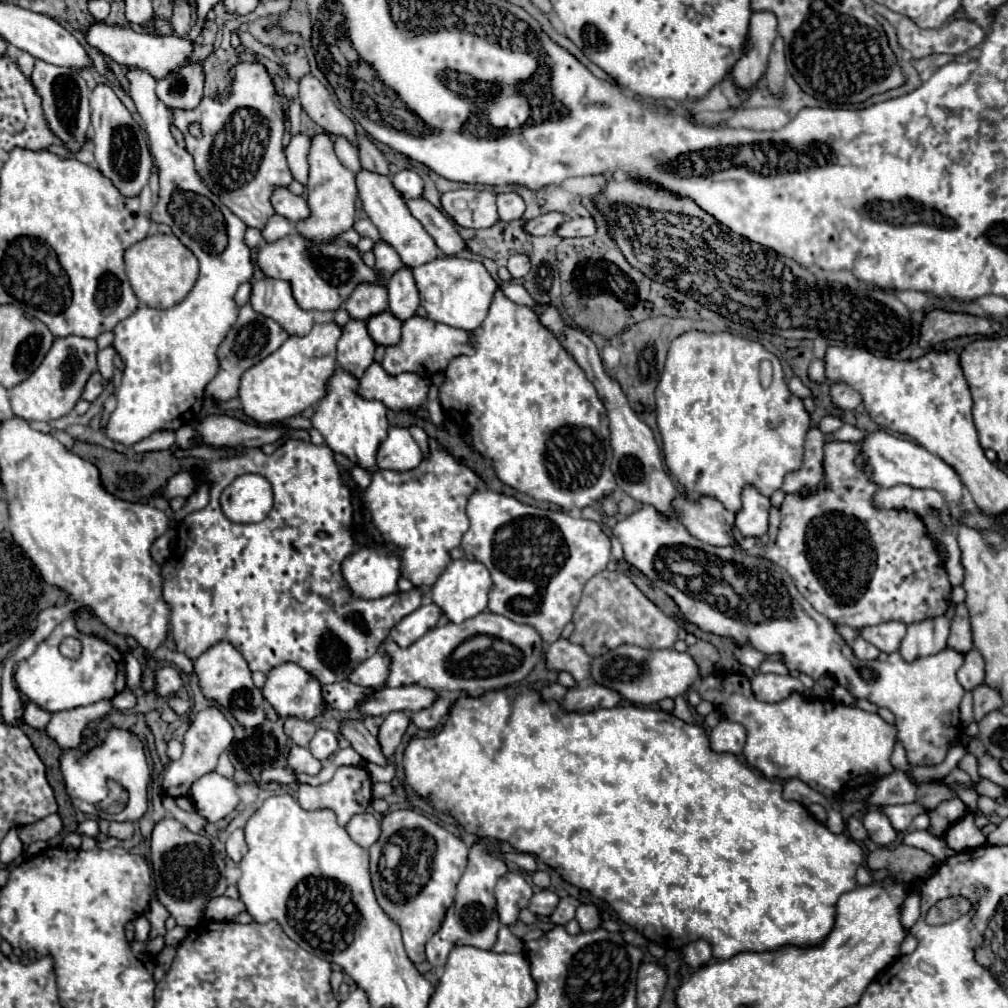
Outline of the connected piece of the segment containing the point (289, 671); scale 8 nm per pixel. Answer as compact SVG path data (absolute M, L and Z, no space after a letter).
M281 664L277 668L273 668L269 674L267 674L267 684L263 688L263 696L265 700L279 712L281 718L305 718L305 720L315 720L319 716L323 716L329 706L323 698L323 692L321 692L321 682L317 678L313 678L307 670L303 670L301 666L297 664Z

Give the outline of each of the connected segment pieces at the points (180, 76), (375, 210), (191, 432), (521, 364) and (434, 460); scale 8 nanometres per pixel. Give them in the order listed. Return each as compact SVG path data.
M193 62L189 66L183 66L179 70L173 70L167 78L157 82L157 98L169 108L183 108L183 110L193 110L199 106L203 98L203 84L205 84L205 74L203 74L203 64Z
M361 170L355 178L357 178L357 188L359 188L359 198L363 200L363 210L367 212L371 222L377 226L381 240L397 250L403 264L421 266L425 262L435 260L437 258L435 240L427 234L427 230L419 224L419 220L411 216L411 212L407 210L405 200L395 190L391 178L389 176L383 178L381 174L371 174L367 170Z
M183 426L183 428L177 430L177 446L179 448L193 446L193 438L195 438L195 428L193 426Z
M501 290L495 292L483 326L471 332L469 342L475 352L471 356L455 356L445 368L445 382L439 386L443 412L453 410L465 416L471 428L473 448L491 460L503 484L535 500L557 504L563 510L573 512L585 506L599 508L599 498L615 490L615 476L609 468L609 422L605 406L581 366L529 306L511 302Z
M431 440L431 462L423 460L419 468L409 472L393 472L393 470L377 470L371 474L371 484L363 490L363 508L371 514L373 526L379 530L381 538L395 548L399 548L399 560L401 560L401 576L411 580L415 586L433 586L435 580L443 574L447 564L451 562L449 552L457 546L461 546L461 538L467 532L467 494L475 490L479 484L479 476L469 470L467 466L459 464L453 456L449 456L445 450L437 446L435 440Z

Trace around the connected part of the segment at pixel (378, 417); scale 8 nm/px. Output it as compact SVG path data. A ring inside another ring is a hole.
M337 368L329 380L329 392L317 404L311 422L313 422L313 428L325 438L327 446L333 452L343 454L345 458L351 460L351 464L367 472L375 472L377 450L381 442L387 438L387 430L389 430L389 422L385 414L387 414L387 408L381 402L363 400L361 396L357 396L357 378Z

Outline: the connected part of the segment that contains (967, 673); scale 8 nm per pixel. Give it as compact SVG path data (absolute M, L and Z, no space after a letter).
M971 650L965 654L965 662L961 670L957 672L957 680L965 690L975 690L977 686L983 684L983 658L977 650Z

